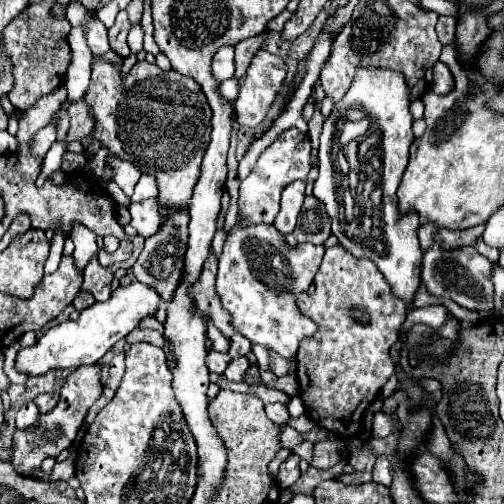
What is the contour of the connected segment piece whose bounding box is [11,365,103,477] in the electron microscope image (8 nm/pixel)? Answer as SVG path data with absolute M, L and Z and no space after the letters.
M87 365L87 367L75 369L65 379L65 385L61 387L59 403L55 405L55 409L49 411L49 413L39 415L39 419L37 419L39 427L31 425L29 429L23 429L23 431L17 429L13 433L13 459L11 459L11 465L13 465L15 473L19 473L23 477L35 477L35 473L41 469L43 459L57 457L61 451L71 447L79 427L85 421L87 409L99 399L101 391L103 391L101 381L99 381L99 373L101 373L101 369L97 365L93 365L93 367Z

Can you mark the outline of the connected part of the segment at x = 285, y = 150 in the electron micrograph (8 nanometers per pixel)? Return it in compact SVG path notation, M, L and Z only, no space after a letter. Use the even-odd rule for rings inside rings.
M297 129L283 131L257 159L251 173L241 181L239 187L239 211L245 215L247 225L253 223L273 223L275 215L279 213L279 199L281 191L297 179L307 179L309 173L309 137Z

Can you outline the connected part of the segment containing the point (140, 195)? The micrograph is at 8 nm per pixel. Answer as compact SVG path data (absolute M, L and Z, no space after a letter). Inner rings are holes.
M143 173L141 179L135 185L135 193L131 195L131 201L143 201L149 197L157 197L159 189L157 189L157 181L151 173Z

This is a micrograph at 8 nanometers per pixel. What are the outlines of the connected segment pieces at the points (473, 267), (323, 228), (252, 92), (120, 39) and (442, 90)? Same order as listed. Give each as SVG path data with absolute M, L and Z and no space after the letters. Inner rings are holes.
M433 245L423 255L421 281L427 285L429 293L449 297L469 311L477 311L481 319L493 315L493 281L491 281L491 263L479 255L473 247L463 247L455 251L443 251L439 245Z
M307 195L295 231L285 237L287 245L297 247L301 243L325 243L329 235L331 235L331 219L325 213L323 201L315 199L313 195Z
M259 51L253 57L245 81L239 89L239 97L235 99L235 115L239 125L247 129L261 125L279 93L285 75L287 65L283 57L271 55L267 51Z
M123 11L123 15L117 15L115 25L109 29L109 45L123 59L127 59L131 55L131 51L127 47L127 33L129 33L129 29L131 29L131 23L129 23L125 11Z
M437 61L435 69L433 69L433 91L437 95L445 95L451 89L453 89L453 77L451 77L451 73L449 73L449 69L441 61Z

